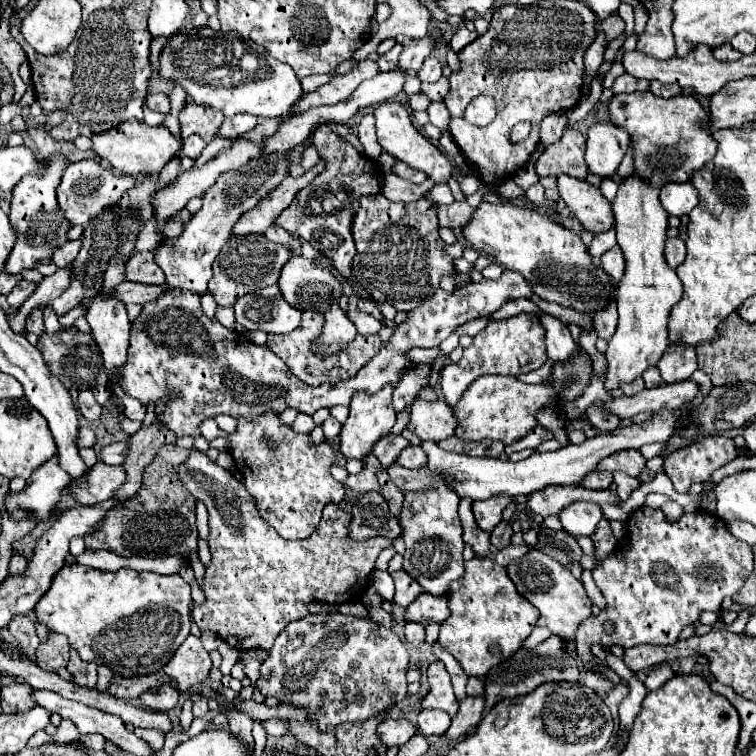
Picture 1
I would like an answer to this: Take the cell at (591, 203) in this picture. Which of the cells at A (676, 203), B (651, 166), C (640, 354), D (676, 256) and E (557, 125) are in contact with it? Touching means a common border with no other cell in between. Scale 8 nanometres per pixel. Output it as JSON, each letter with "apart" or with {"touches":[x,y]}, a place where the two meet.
{"A":"apart","B":"apart","C":{"touches":[613,214]},"D":"apart","E":"apart"}

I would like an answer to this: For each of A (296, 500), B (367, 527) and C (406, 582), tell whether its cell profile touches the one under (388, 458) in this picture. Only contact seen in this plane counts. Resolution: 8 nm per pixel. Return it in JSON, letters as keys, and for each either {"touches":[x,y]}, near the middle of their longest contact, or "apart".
{"A":"apart","B":"apart","C":"apart"}

